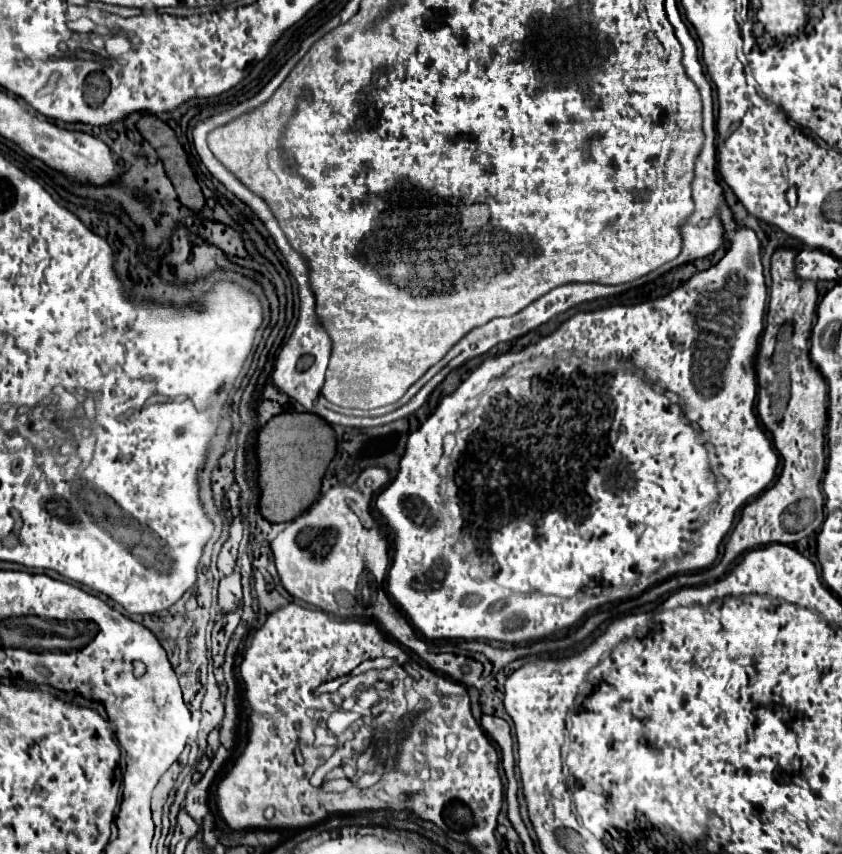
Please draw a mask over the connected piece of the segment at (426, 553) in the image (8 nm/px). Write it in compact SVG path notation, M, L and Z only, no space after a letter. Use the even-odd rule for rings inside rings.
M723 204L719 208L719 216L723 220L727 250L723 258L717 262L717 266L711 266L709 270L695 274L689 282L673 290L669 296L657 298L653 302L643 302L637 306L611 306L611 308L585 312L585 314L579 312L573 318L569 318L565 324L561 324L561 328L555 330L551 336L541 337L536 344L528 345L519 351L512 349L501 355L488 356L485 362L476 367L452 394L443 397L435 412L418 430L408 436L407 450L401 458L401 472L377 496L375 510L381 514L381 518L387 522L387 526L395 534L395 556L389 568L389 592L395 598L395 602L405 610L411 624L425 638L429 640L449 640L449 638L497 640L497 642L511 642L511 644L539 640L539 638L547 638L555 634L557 630L575 626L579 620L583 620L583 616L587 616L589 612L599 609L606 603L637 597L649 586L653 586L657 580L665 580L673 574L703 570L715 562L719 554L719 544L725 538L725 534L731 530L737 510L741 510L741 506L745 506L749 498L759 496L773 482L779 456L773 450L773 444L769 442L765 430L759 426L759 420L753 412L753 404L757 396L753 358L757 352L759 336L763 332L763 316L765 316L768 300L768 289L765 284L763 266L761 266L761 256L759 256L759 240L751 228L739 226L735 222L729 206ZM622 361L627 362L624 365L631 371L643 372L645 378L651 382L647 382L645 378L639 378L637 374L617 372L623 366ZM661 388L667 388L667 392L675 392L679 396L678 404L681 409L671 402L667 392L663 392ZM643 440L655 440L655 444L651 444L651 468L635 468L635 448L639 448ZM531 500L533 502L551 500L553 504L547 512L539 512L531 506Z

